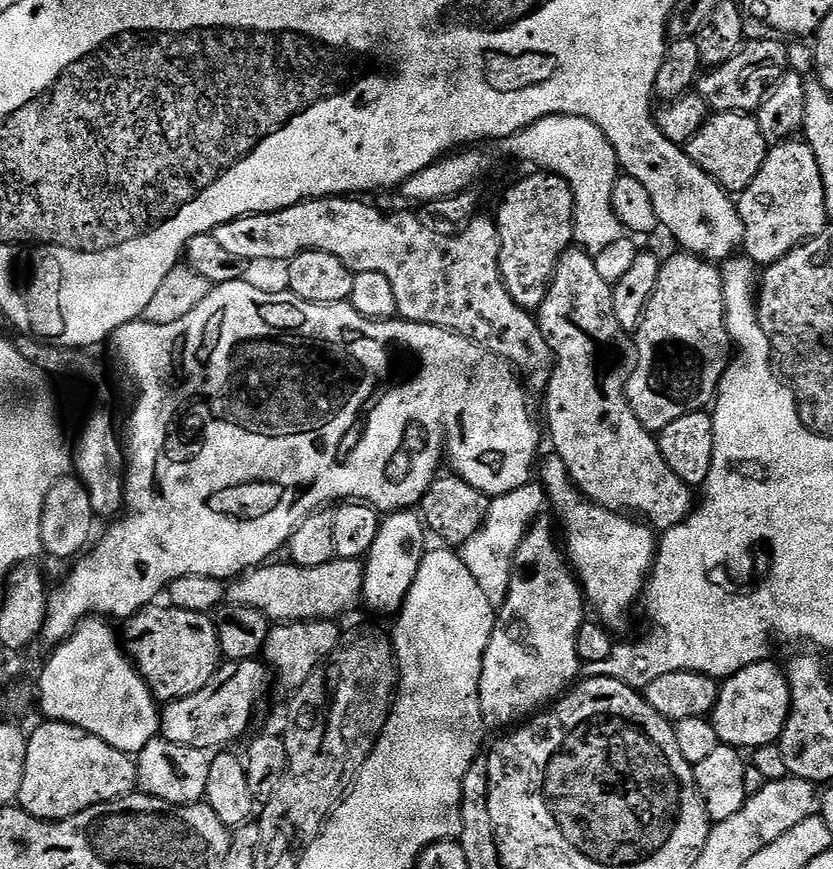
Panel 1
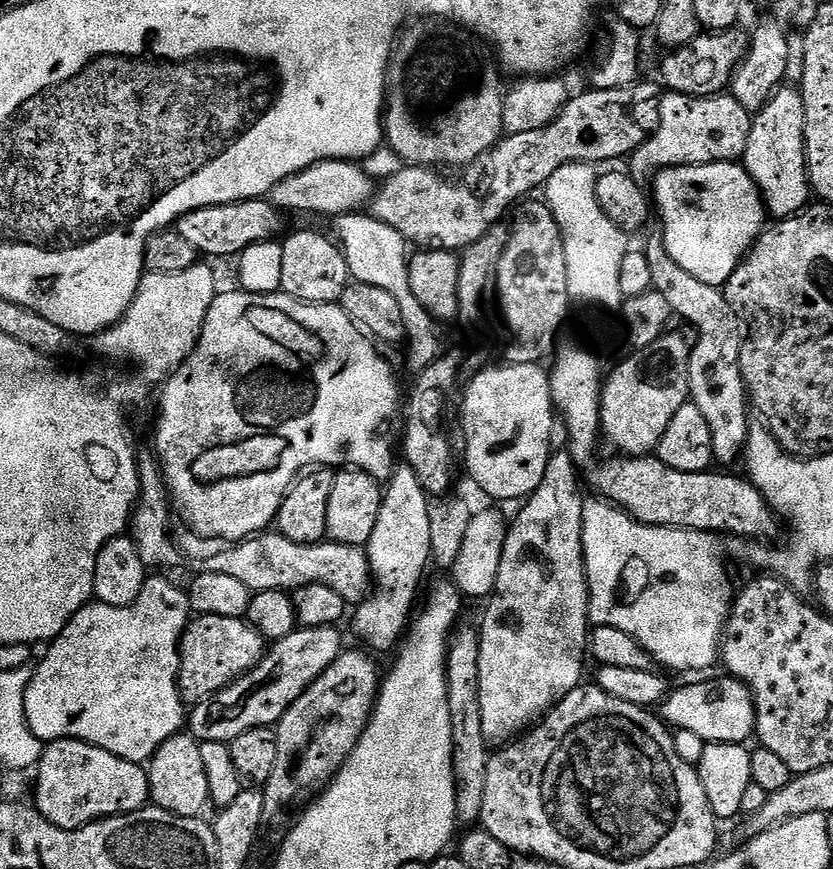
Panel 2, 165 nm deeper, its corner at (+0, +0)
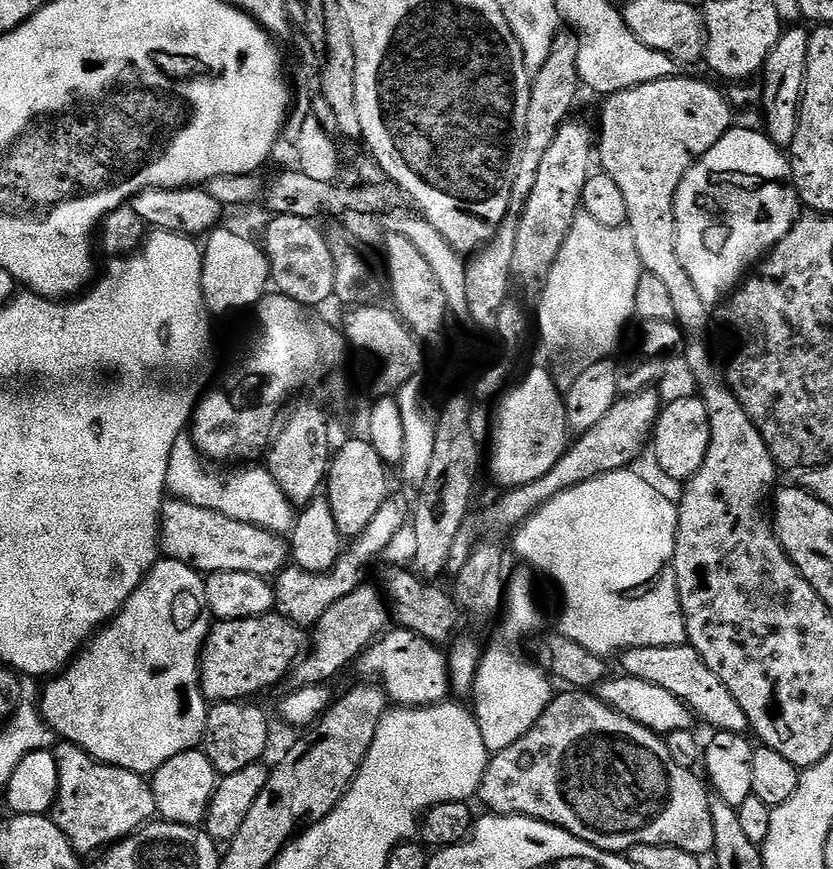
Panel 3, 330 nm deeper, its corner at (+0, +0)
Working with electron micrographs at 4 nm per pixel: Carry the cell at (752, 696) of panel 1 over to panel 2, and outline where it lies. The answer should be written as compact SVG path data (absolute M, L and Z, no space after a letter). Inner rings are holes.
M731 678L704 680L685 688L669 691L658 712L665 724L673 729L685 728L698 734L705 744L744 744L753 739L756 730L756 704L752 692L741 682Z

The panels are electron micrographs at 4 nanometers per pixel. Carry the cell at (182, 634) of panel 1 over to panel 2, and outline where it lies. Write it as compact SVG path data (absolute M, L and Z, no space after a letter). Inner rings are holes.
M197 615L189 619L188 629L180 639L180 673L176 685L185 705L195 706L209 700L218 690L245 676L256 666L266 651L264 635L244 618Z

